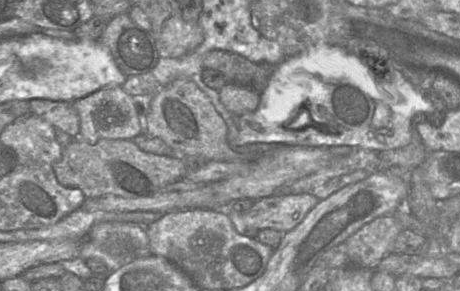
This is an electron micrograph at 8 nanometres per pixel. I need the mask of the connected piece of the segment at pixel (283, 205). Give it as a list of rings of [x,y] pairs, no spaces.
[[[308,194],[271,195],[254,201],[251,209],[241,216],[256,230],[274,229],[284,234],[301,223],[319,201]]]

